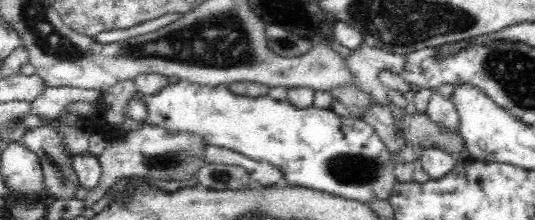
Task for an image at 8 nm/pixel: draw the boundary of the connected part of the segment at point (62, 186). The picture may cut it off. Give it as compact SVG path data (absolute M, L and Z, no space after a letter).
M49 125L30 128L24 132L21 142L37 155L47 194L53 200L75 198L80 182L72 167L73 155L67 154L57 131Z

